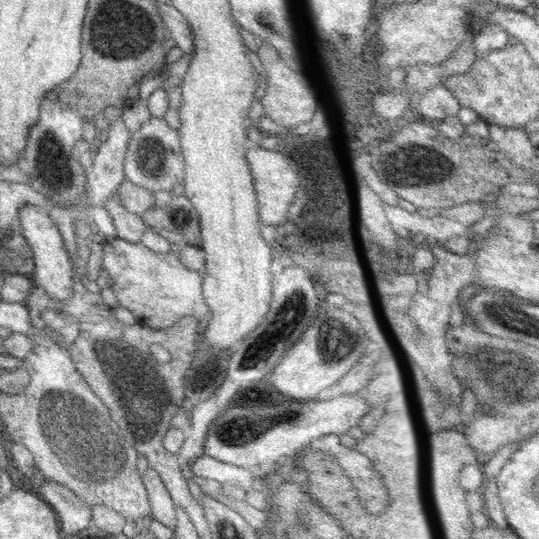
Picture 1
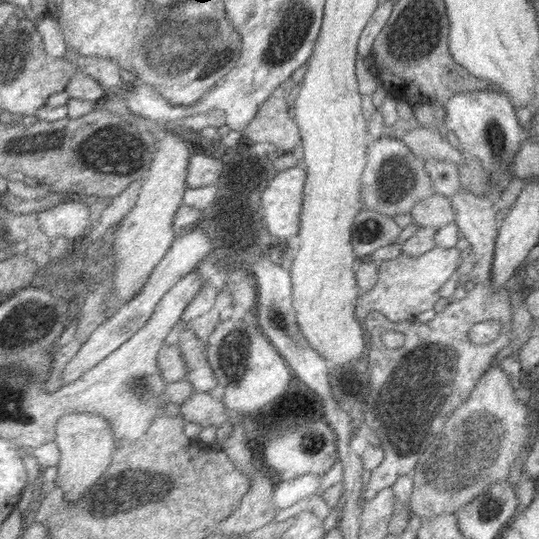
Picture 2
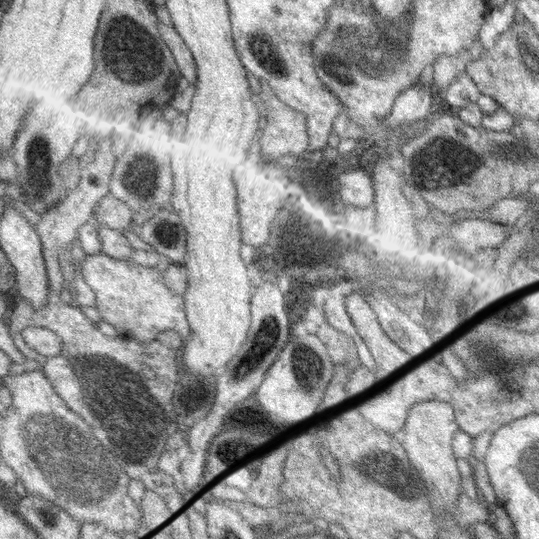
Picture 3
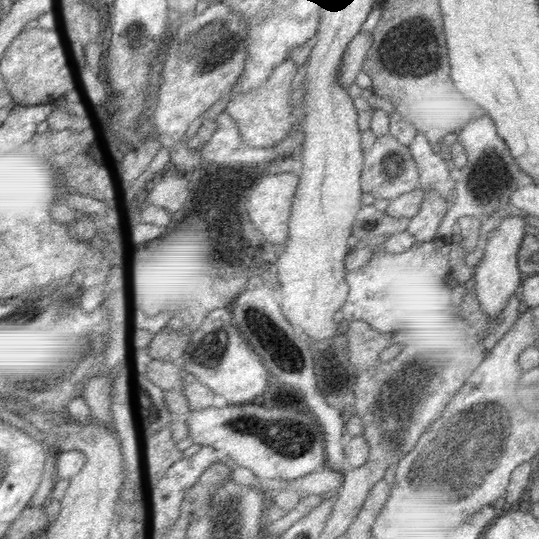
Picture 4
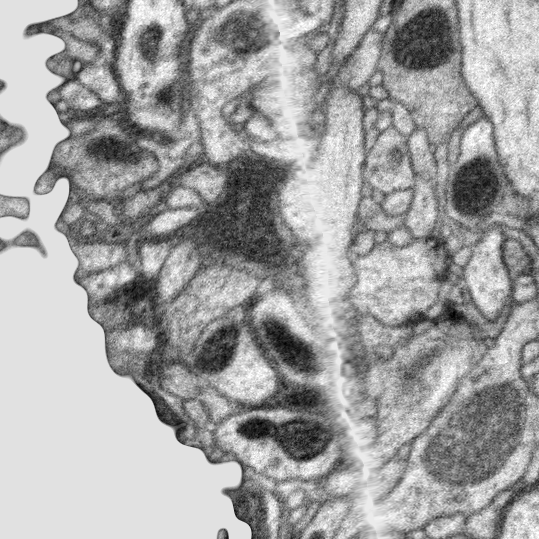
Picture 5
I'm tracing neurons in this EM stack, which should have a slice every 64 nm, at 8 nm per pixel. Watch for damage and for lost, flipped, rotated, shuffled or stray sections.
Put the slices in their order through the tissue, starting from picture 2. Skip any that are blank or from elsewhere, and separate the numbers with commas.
2, 3, 1, 4, 5

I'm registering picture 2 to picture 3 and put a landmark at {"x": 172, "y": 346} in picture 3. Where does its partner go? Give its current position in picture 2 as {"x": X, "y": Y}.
{"x": 371, "y": 327}

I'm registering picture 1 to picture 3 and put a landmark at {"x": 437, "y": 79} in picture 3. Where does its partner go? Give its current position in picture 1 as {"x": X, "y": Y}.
{"x": 407, "y": 91}

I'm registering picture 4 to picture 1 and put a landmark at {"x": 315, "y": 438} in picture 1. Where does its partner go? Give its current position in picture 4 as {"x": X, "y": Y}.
{"x": 220, "y": 448}

